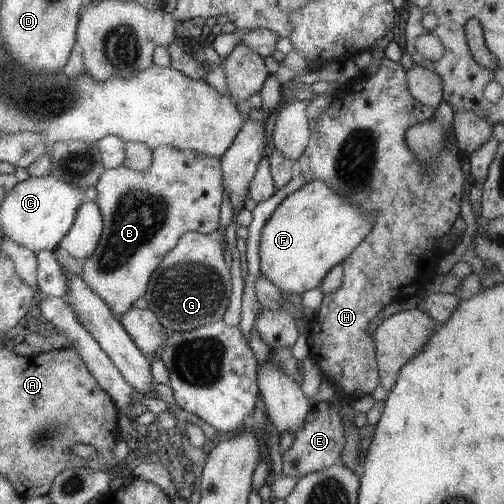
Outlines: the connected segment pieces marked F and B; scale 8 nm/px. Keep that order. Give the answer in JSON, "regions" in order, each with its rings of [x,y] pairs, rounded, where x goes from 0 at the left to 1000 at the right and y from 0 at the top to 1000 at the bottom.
{"regions":[[[[609,359],[554,401],[516,454],[512,540],[558,581],[597,585],[605,575],[631,567],[655,532],[692,508],[734,458],[740,435],[742,425],[716,423],[641,359]]],[[[331,288],[310,290],[294,335],[266,339],[242,325],[206,335],[185,367],[190,407],[202,429],[202,454],[188,496],[161,528],[157,548],[177,571],[194,583],[218,617],[234,631],[266,595],[282,587],[296,550],[365,460],[421,462],[433,452],[433,425],[444,383],[437,347],[437,315],[395,306],[375,296],[345,296]]]]}

